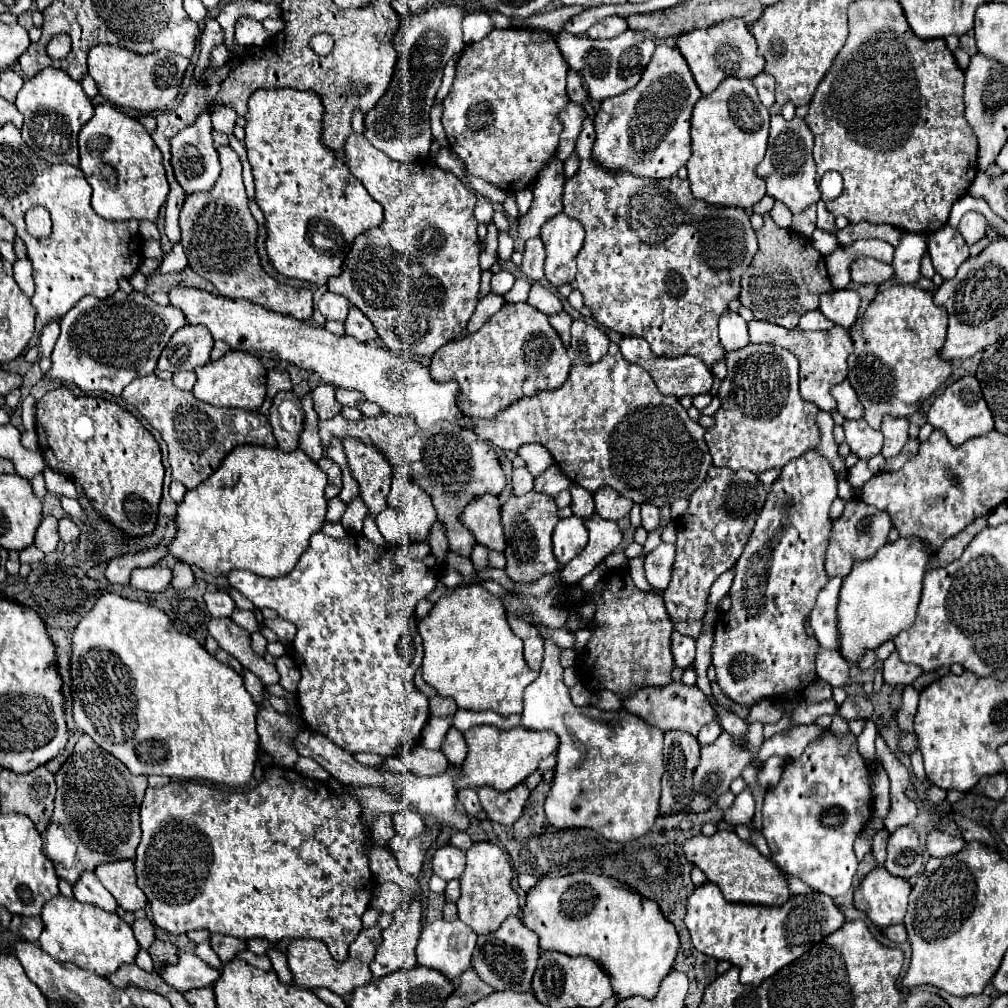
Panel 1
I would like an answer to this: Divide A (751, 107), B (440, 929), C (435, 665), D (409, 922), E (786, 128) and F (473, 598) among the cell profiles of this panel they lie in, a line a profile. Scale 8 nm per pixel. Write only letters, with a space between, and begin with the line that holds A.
A
B
C F
D
E

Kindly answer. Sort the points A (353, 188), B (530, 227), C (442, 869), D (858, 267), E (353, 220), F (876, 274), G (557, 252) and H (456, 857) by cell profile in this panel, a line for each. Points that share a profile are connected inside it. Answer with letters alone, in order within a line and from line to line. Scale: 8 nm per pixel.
A E
B
C H
D F
G

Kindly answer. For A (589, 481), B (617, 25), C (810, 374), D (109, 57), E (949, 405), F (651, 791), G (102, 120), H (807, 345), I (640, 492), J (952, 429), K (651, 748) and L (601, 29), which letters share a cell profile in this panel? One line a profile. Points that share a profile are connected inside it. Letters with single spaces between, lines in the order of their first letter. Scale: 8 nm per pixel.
A I
B L
C H
D
E J
F K
G

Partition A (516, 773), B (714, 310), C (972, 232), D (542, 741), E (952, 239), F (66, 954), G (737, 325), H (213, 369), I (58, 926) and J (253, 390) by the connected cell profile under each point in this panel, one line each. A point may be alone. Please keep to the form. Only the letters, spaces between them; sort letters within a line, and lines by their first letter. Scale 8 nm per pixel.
A D
B
C
E
F I
G
H J

